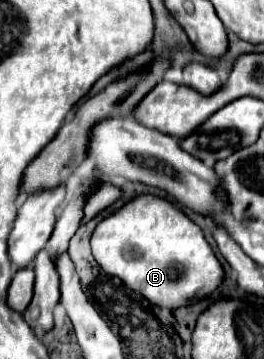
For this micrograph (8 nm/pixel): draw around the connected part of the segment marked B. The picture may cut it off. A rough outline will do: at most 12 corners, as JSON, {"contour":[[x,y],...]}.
{"contour":[[142,194],[98,222],[92,256],[160,308],[224,270],[174,202]]}

